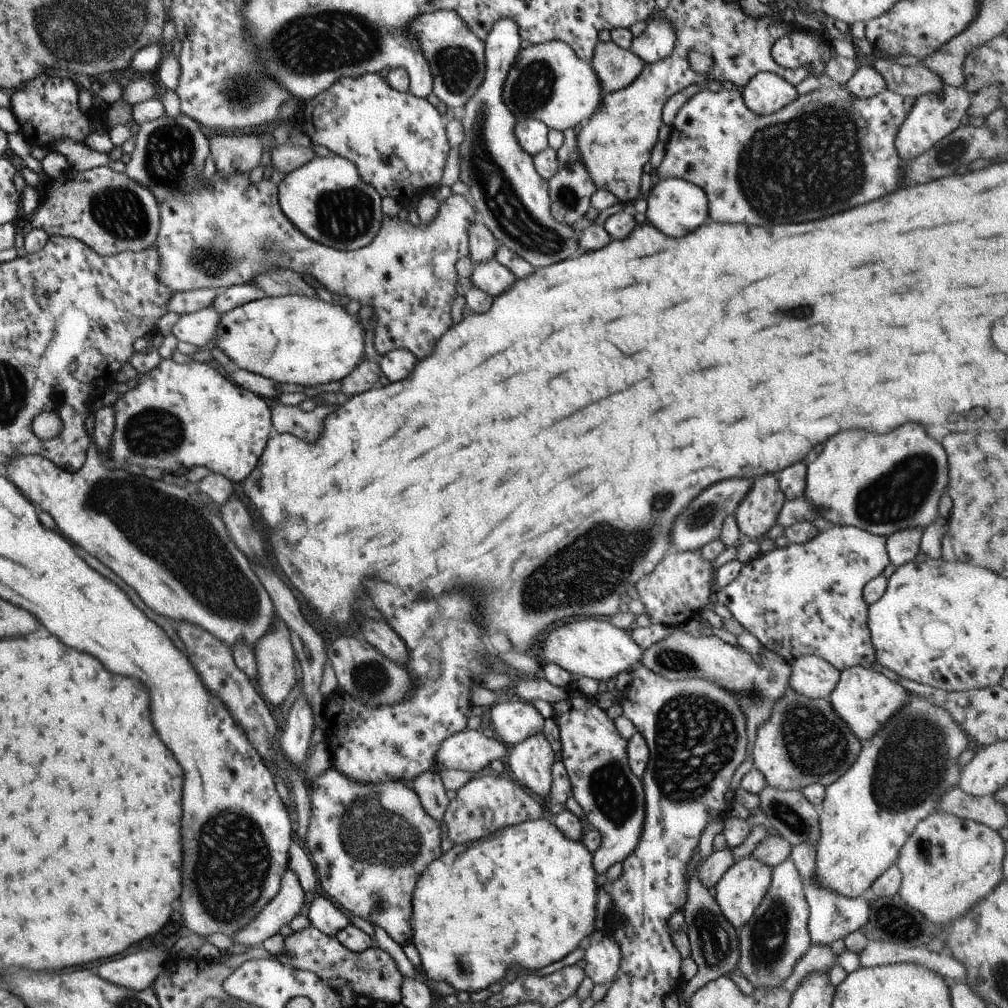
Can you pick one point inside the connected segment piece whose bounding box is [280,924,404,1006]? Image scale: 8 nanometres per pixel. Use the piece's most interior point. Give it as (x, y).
(373, 974)

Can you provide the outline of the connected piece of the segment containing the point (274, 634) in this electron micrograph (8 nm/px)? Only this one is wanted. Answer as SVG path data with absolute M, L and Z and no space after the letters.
M275 614L272 618L272 627L260 636L260 640L256 642L254 649L256 658L257 684L255 685L259 694L263 696L265 702L273 705L281 704L289 690L295 686L295 665L296 660L290 643L290 636L286 624Z

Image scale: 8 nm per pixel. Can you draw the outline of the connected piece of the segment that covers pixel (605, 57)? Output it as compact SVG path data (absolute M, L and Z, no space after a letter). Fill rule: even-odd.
M597 41L588 62L600 90L607 93L624 89L641 72L644 62L629 49L623 50L610 41Z

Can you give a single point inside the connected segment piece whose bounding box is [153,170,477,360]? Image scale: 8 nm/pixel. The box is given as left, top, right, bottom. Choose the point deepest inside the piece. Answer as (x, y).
(214, 237)

